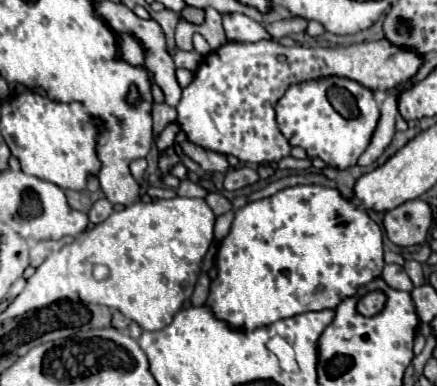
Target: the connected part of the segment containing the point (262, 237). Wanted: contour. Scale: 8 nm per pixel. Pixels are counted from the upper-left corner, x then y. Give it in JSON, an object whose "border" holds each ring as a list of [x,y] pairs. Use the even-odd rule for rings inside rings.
{"border":[[[316,184],[292,186],[270,198],[248,202],[234,214],[232,228],[218,248],[216,266],[218,278],[210,286],[206,304],[212,306],[216,318],[224,318],[232,326],[256,330],[296,314],[334,310],[342,300],[354,296],[362,284],[378,278],[384,268],[382,232],[364,210],[342,198],[338,190]],[[280,254],[290,270],[280,270]]]}

